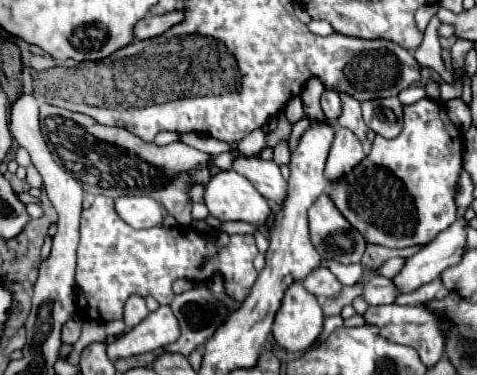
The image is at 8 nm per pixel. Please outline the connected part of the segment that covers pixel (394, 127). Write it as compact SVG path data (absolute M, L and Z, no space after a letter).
M379 98L361 104L363 120L383 138L397 138L403 128L403 104L399 98Z

